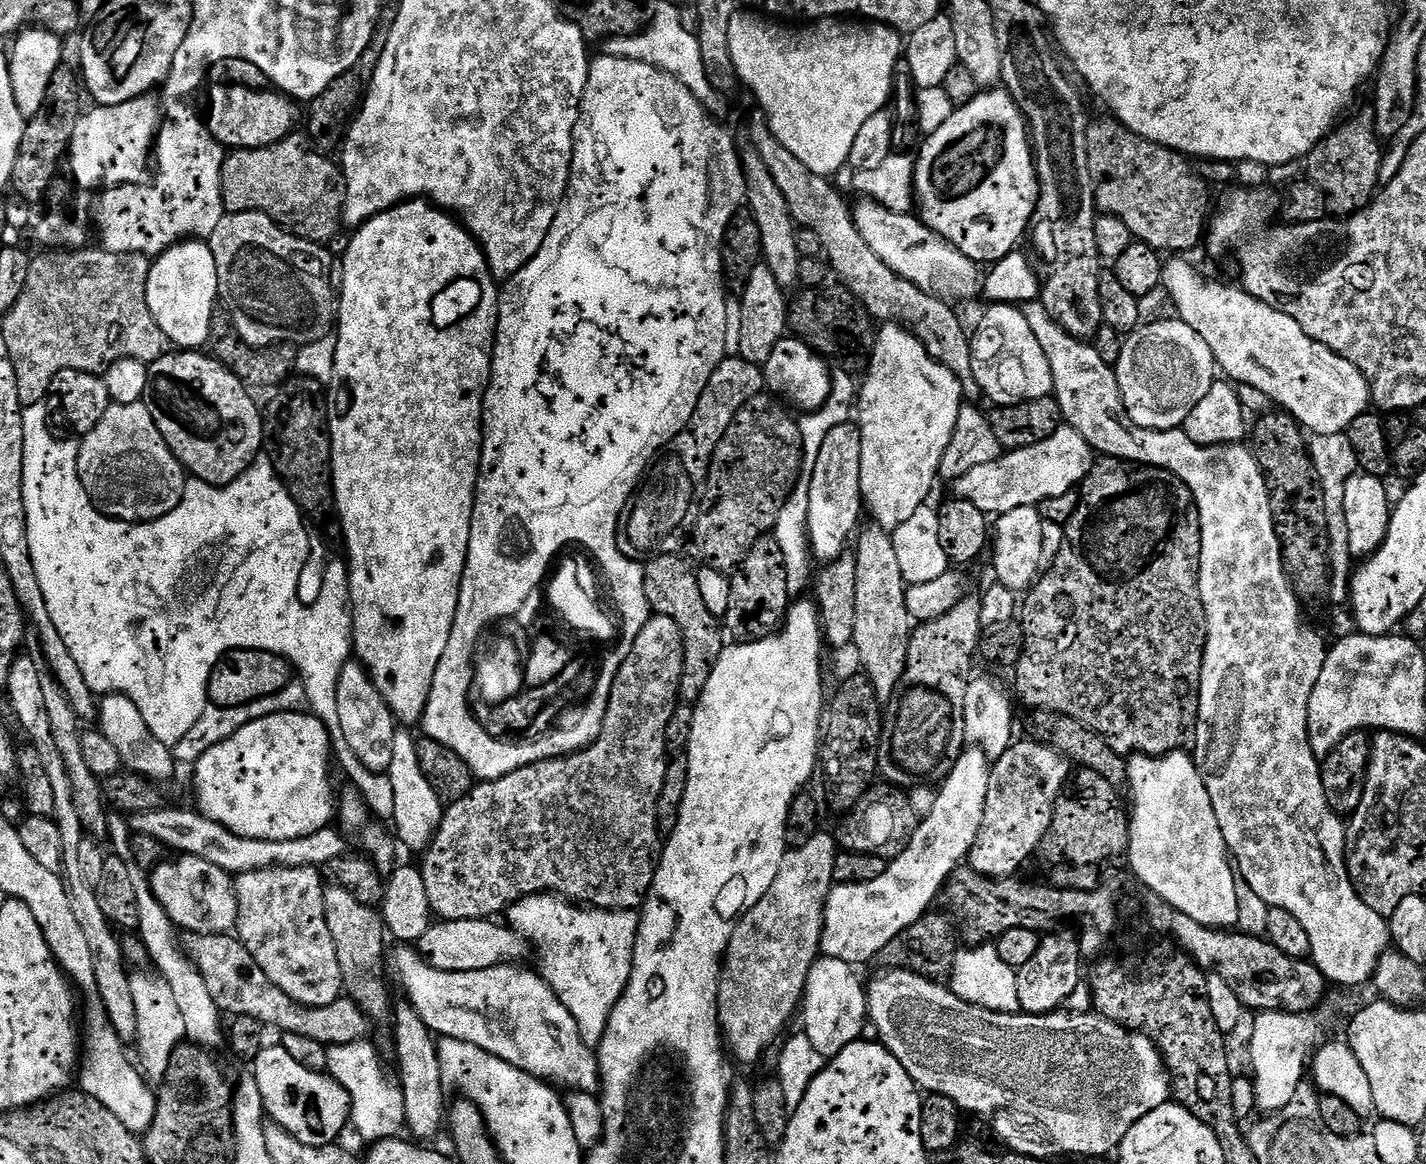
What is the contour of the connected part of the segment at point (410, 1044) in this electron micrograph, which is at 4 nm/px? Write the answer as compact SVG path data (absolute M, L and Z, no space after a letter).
M397 1003L394 1008L394 1025L396 1024L396 1068L400 1071L398 1083L401 1088L402 1098L405 1099L405 1125L411 1139L416 1142L432 1142L439 1134L440 1128L446 1124L446 1089L442 1082L442 1066L438 1062L438 1040L434 1033L428 1029L426 1022L418 1014L415 1003Z

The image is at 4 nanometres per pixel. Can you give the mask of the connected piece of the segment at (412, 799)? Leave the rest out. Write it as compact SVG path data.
M397 731L394 738L394 759L390 762L386 773L388 784L392 787L392 820L396 823L395 835L400 835L401 845L409 844L417 854L423 853L436 837L440 823L444 817L446 805L434 794L434 786L422 774L422 762L418 762L416 749L417 737L411 736L411 731Z

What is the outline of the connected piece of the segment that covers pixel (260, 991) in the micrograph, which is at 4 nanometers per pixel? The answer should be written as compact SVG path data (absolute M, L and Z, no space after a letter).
M190 932L183 937L182 947L189 962L198 970L198 974L202 974L202 982L206 982L210 998L214 998L221 1013L228 1015L229 1012L229 1017L258 1018L258 1022L269 1029L277 1028L277 1033L302 1034L306 1038L314 1038L314 1042L329 1046L369 1039L368 1015L352 999L341 998L330 1002L330 1006L317 1008L294 1002L286 990L278 990L278 986L266 978L266 970L254 962L254 954L250 954L250 950L246 950L246 946L235 935Z

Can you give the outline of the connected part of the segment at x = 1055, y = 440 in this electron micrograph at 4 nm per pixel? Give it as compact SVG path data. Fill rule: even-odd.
M1062 426L1046 442L1034 446L1005 451L986 466L966 470L962 478L954 481L955 499L969 500L978 510L999 514L1018 510L1018 506L1039 506L1046 498L1066 494L1083 484L1094 463L1094 450L1073 428Z

